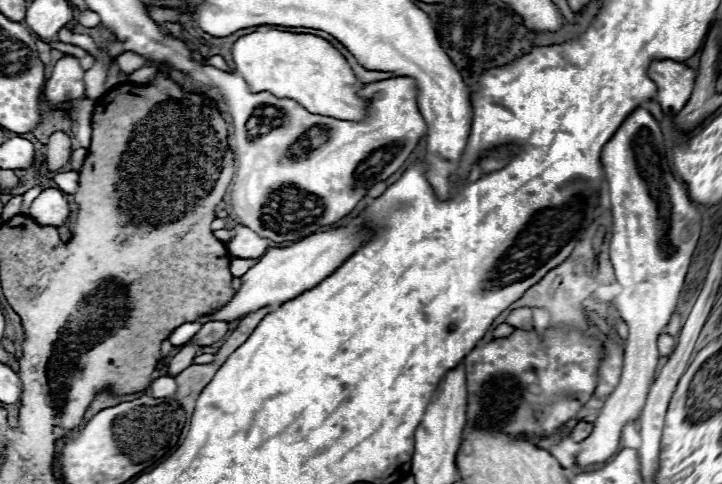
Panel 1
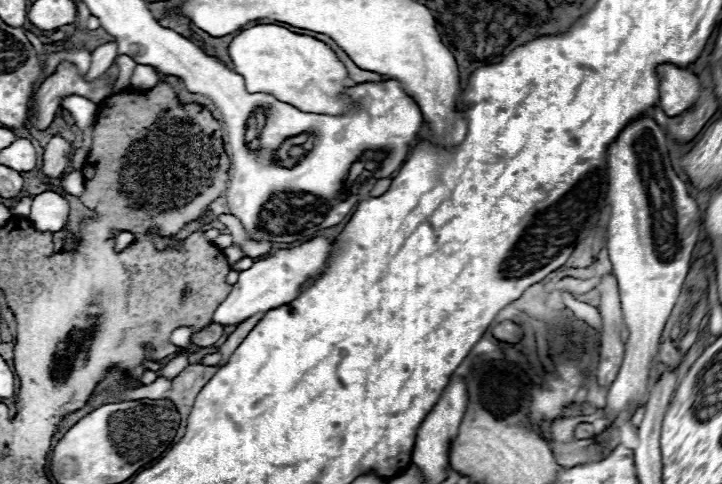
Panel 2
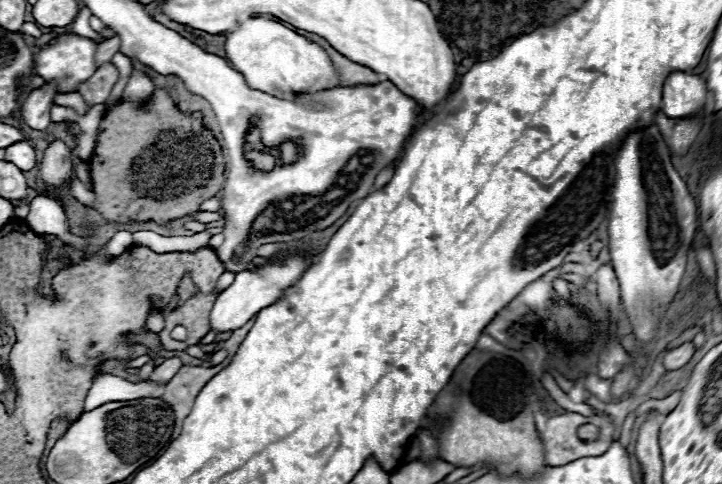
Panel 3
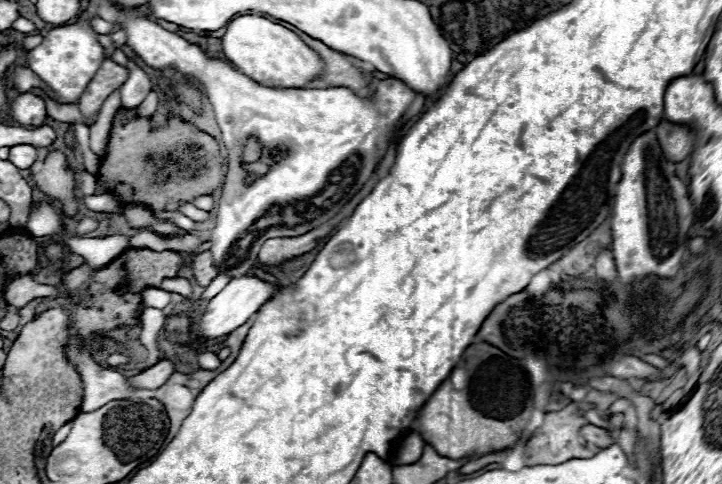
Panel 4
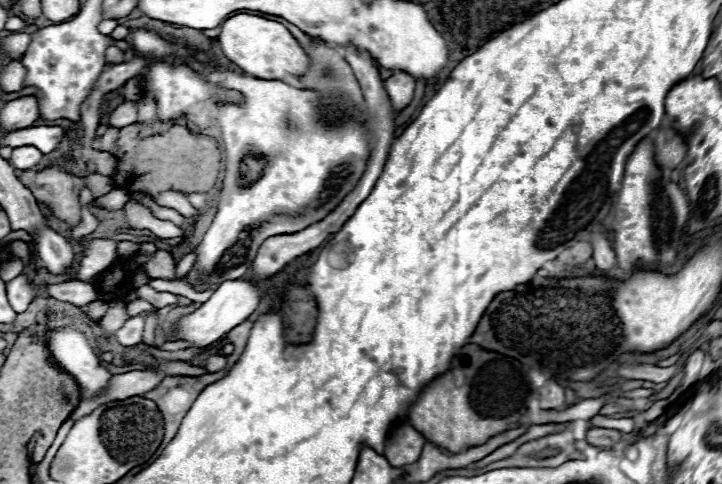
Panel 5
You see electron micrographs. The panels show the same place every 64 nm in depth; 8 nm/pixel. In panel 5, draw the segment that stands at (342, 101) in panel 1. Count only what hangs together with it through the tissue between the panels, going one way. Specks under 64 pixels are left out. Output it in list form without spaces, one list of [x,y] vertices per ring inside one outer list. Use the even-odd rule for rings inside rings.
[[[242,12],[242,14],[234,14],[234,16],[226,18],[222,22],[222,32],[218,34],[218,42],[220,42],[220,48],[228,60],[238,64],[250,76],[262,78],[262,80],[278,80],[284,74],[304,74],[308,70],[308,64],[310,64],[306,52],[302,50],[298,40],[288,32],[286,26],[282,26],[280,22],[274,22],[274,20],[268,20],[264,16],[256,16],[256,14]]]

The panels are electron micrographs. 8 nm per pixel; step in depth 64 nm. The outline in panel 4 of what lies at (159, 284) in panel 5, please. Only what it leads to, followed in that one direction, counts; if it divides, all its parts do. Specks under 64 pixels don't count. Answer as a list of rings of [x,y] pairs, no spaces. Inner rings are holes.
[[[220,274],[212,282],[210,285],[205,289],[203,294],[199,297],[202,300],[210,300],[213,298],[218,292],[220,292],[226,284],[231,280],[229,276],[226,274]],[[181,277],[165,279],[161,284],[161,289],[168,292],[179,293],[186,298],[193,298],[189,281]]]

